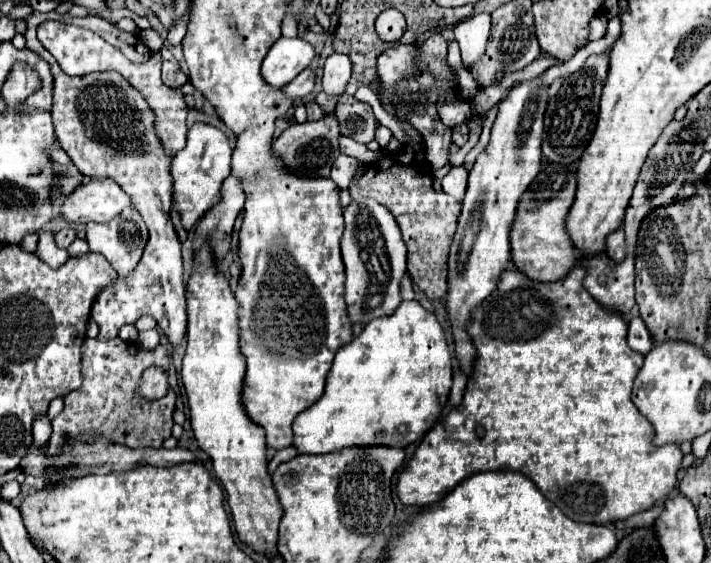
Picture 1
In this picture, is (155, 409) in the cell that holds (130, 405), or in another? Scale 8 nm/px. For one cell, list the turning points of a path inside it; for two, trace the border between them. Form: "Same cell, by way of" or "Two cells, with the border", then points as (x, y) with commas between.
Same cell, by way of (150, 420)

